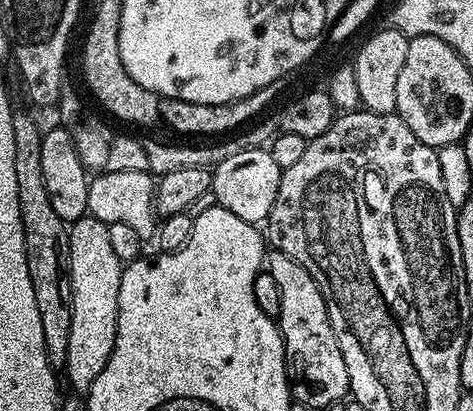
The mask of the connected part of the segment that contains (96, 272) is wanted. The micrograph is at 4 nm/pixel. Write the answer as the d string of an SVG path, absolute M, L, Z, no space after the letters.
M90 215L78 218L67 230L67 266L71 276L71 322L65 374L74 392L86 394L93 379L105 371L117 335L117 303L124 262L117 259L109 240L109 225Z

